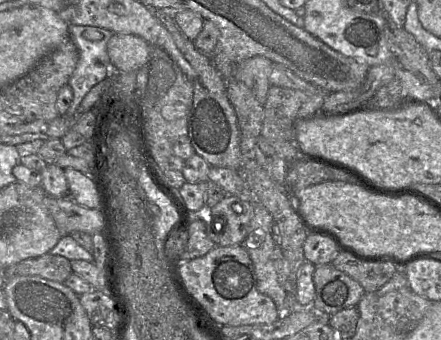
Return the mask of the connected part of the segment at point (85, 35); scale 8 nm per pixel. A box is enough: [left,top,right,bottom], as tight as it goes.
[61,25,115,118]

